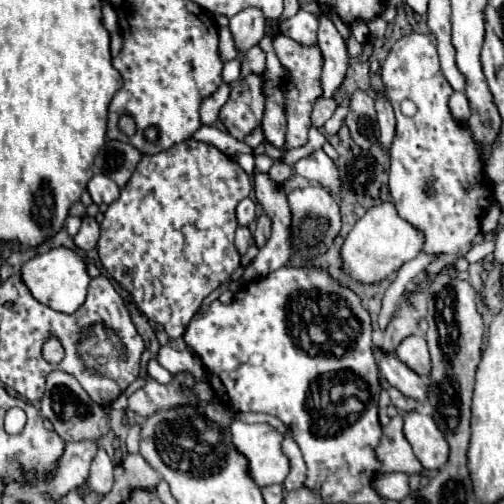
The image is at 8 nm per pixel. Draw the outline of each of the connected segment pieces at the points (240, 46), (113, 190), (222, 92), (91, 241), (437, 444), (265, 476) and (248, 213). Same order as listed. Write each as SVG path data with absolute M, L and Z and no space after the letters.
M245 8L229 18L229 28L235 36L235 46L243 56L265 36L265 16L259 8Z
M95 174L87 184L87 190L95 204L111 204L119 198L119 186L109 176L103 174Z
M223 82L223 84L219 86L219 92L215 92L215 96L209 96L207 100L203 100L201 110L199 110L203 124L211 126L211 124L219 118L219 112L221 112L221 108L223 108L225 102L227 102L229 92L231 92L231 84Z
M83 218L81 222L81 230L79 234L75 236L75 246L79 250L93 250L97 246L97 240L99 240L99 224L95 218Z
M407 412L403 416L403 434L425 470L439 470L447 462L447 442L429 414Z
M235 420L231 424L231 434L239 452L247 456L249 472L261 488L283 484L289 472L289 458L281 450L283 436L273 426Z
M245 198L237 206L237 222L239 226L247 226L255 218L255 204L251 198Z

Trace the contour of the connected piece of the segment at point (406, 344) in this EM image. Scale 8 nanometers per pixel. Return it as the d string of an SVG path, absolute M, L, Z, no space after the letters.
M413 334L397 348L397 358L409 366L419 376L429 376L431 372L431 358L427 350L427 340L421 334Z

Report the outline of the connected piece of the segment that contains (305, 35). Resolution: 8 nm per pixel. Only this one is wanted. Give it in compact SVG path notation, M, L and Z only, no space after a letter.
M299 10L293 18L287 18L281 22L279 32L285 36L291 36L293 40L299 40L299 44L313 46L319 26L319 14L311 14L305 10Z

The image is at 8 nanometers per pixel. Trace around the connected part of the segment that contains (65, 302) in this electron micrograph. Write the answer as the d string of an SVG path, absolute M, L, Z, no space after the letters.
M51 248L49 252L37 254L21 266L21 280L37 302L41 302L41 304L45 304L57 312L71 314L85 302L87 286L89 286L91 278L85 270L85 260L79 258L73 250Z

